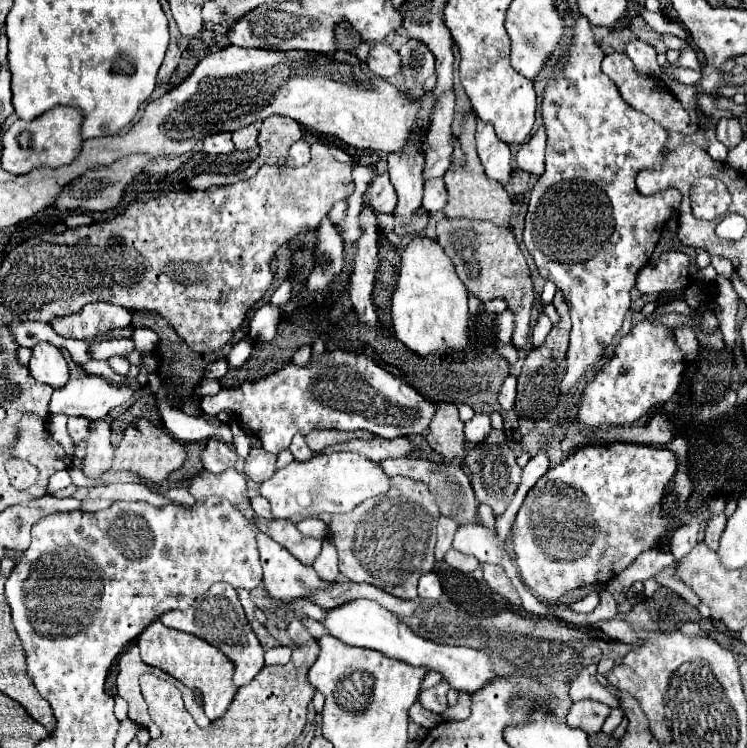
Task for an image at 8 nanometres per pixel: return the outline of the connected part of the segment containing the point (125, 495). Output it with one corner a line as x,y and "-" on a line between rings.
111,482
111,484
87,486
87,488
77,488
71,484
69,488
55,492
53,496
59,496
59,498
73,496
75,500
81,502
83,510
87,510
87,512
97,512
103,508
109,508
117,500
145,500
153,506
163,506
163,504
171,502
171,500
163,498
161,494
149,490
143,484
123,484
123,482

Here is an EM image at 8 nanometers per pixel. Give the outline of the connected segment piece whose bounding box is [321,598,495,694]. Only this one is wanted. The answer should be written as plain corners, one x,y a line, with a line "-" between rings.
361,598
349,600
337,608
331,608
325,612
325,620
321,624
333,638
349,646
379,650
391,658
405,660
411,666
425,666
429,670
441,672
453,690
465,690
467,694
471,694
473,690
479,690
487,680
495,678
495,672
491,670
491,660
485,652
463,648
463,646
443,646
443,644
437,646
435,642
423,640
415,632
409,632
407,624
401,622
395,614
369,600
361,600

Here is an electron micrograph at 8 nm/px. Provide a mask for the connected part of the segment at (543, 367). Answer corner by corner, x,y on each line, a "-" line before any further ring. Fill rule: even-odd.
557,290
555,300
553,300
561,322
553,326
553,330
549,332
547,340
539,346
533,348
521,368
521,374
517,378
517,398
515,398
515,412
519,414
519,418
529,420
529,422
543,422
549,420
557,408
559,402
559,384
563,378
563,370
565,370
565,352
567,352
567,344
569,344
569,332
571,332
571,318
569,318
569,308
567,302
561,294
561,290

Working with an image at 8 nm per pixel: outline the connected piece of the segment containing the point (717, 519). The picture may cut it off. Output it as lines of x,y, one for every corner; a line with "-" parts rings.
725,512
713,516
713,518
707,522
703,540
705,540
705,544
707,544
711,550
717,550
717,546
719,546
719,538
721,538
721,532
723,532
723,528
725,528
725,522
727,522

